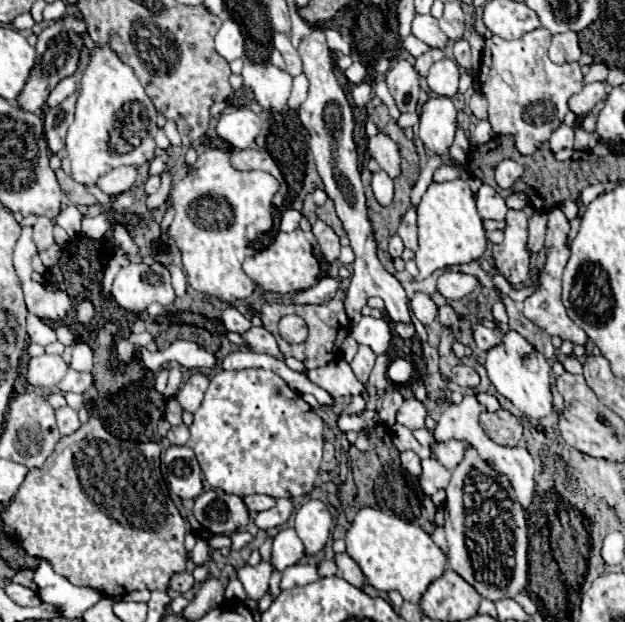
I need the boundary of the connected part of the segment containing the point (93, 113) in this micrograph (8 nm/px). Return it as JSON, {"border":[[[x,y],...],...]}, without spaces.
{"border":[[[105,44],[95,46],[89,52],[89,64],[79,82],[79,98],[75,106],[75,120],[67,130],[67,156],[73,168],[73,180],[79,184],[95,184],[97,176],[117,168],[117,166],[143,166],[155,154],[155,132],[157,132],[157,112],[151,98],[145,94],[141,82],[137,80],[133,68],[123,64],[119,56]]]}

